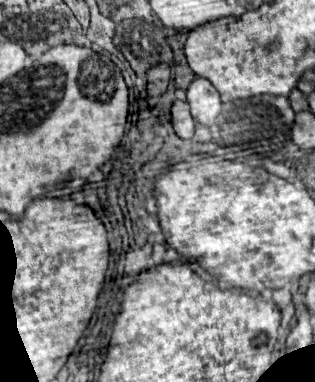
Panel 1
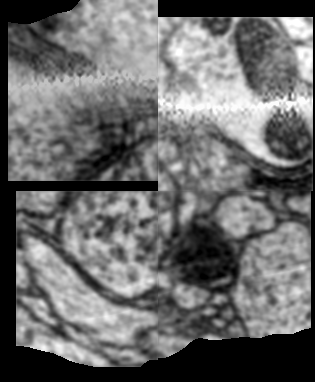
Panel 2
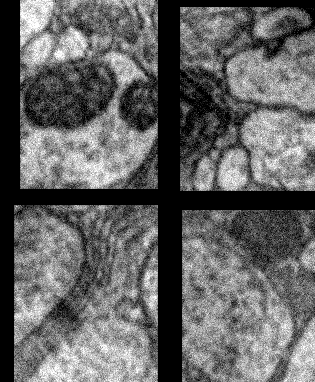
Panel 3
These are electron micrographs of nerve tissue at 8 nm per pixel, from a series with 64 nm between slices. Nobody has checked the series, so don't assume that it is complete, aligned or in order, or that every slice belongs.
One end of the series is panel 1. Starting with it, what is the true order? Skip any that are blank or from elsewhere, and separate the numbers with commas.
1, 3, 2

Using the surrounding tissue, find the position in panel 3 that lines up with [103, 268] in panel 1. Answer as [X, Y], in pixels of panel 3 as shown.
[68, 294]

